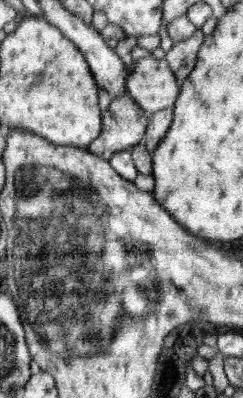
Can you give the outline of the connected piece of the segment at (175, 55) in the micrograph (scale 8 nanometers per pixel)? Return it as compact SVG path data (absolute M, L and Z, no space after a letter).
M197 29L192 36L173 43L171 49L162 54L162 57L167 60L170 70L174 72L178 84L183 84L184 79L194 70L196 58L198 58L198 50L200 50L204 38L204 33Z

